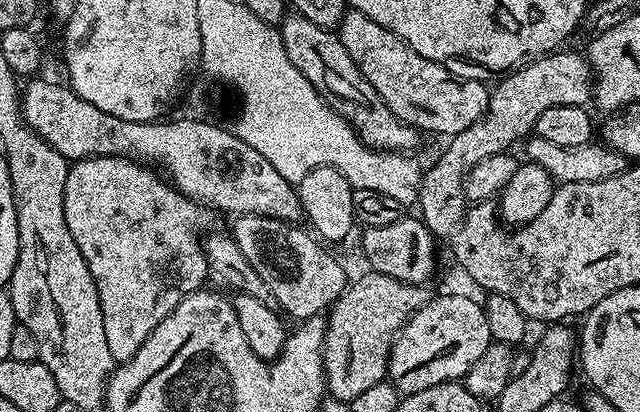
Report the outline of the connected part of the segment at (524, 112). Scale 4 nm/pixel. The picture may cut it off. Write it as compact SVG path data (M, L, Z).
M559 49L551 54L541 56L525 65L501 76L502 79L490 91L490 99L486 102L486 112L468 129L460 133L449 136L446 148L442 151L442 156L431 165L425 168L420 179L418 189L417 210L420 209L420 218L425 223L431 235L435 237L453 236L461 225L462 219L466 215L468 200L466 197L466 174L471 171L476 164L484 161L484 157L493 155L504 155L511 150L510 146L519 139L525 140L531 134L540 117L547 109L552 109L552 105L576 105L586 107L592 99L592 68L585 54L577 55L574 51Z

